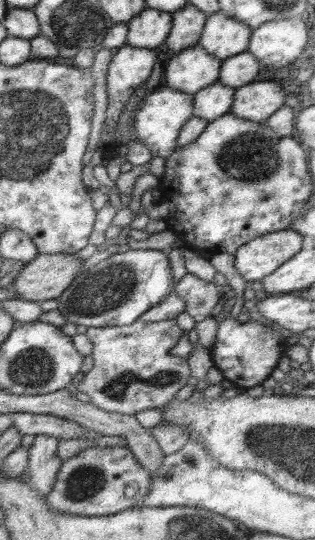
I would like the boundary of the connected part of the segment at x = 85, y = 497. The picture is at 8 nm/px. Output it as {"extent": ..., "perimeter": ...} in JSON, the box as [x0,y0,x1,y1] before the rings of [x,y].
{"extent":[46,446,151,517],"perimeter":[[[125,446],[84,447],[77,455],[62,461],[60,471],[57,471],[57,483],[53,485],[46,501],[51,511],[57,510],[63,515],[79,515],[83,517],[103,517],[115,515],[125,509],[139,506],[151,490],[151,476],[135,461],[135,456]]]}

